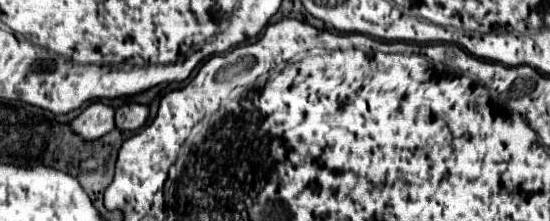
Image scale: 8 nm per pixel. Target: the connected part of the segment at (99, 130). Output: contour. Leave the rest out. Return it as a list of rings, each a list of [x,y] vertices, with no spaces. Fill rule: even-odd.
[[[93,102],[71,122],[71,128],[85,140],[101,138],[115,128],[115,108],[103,102]]]

